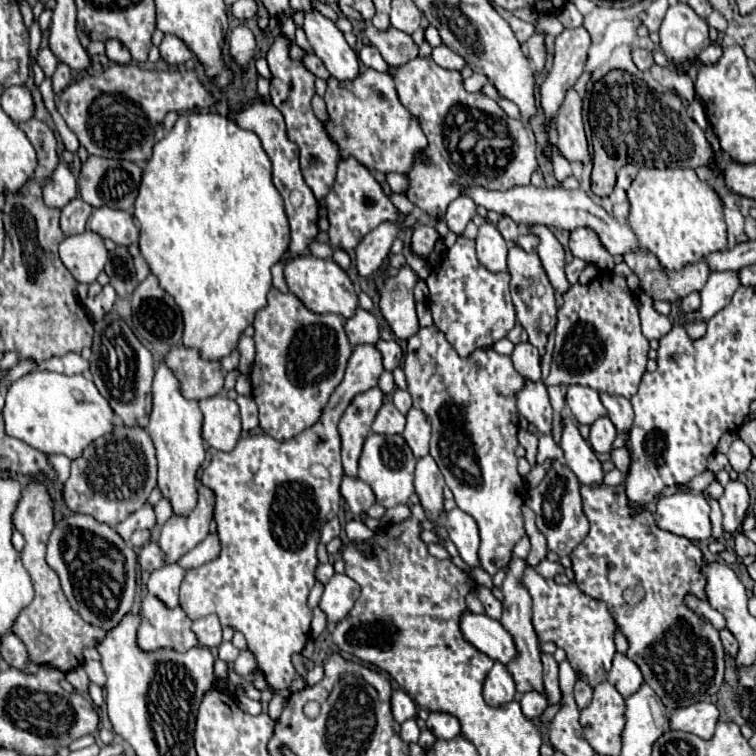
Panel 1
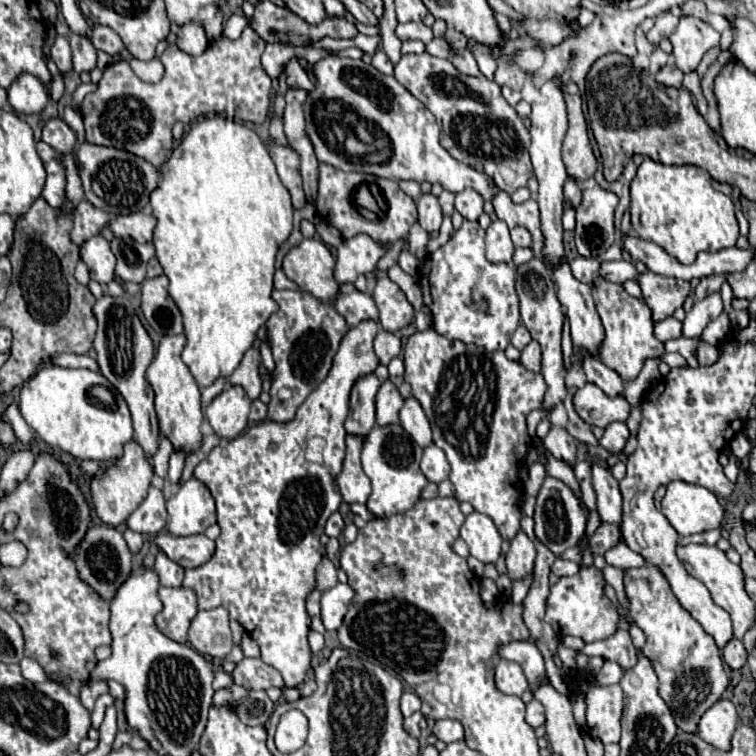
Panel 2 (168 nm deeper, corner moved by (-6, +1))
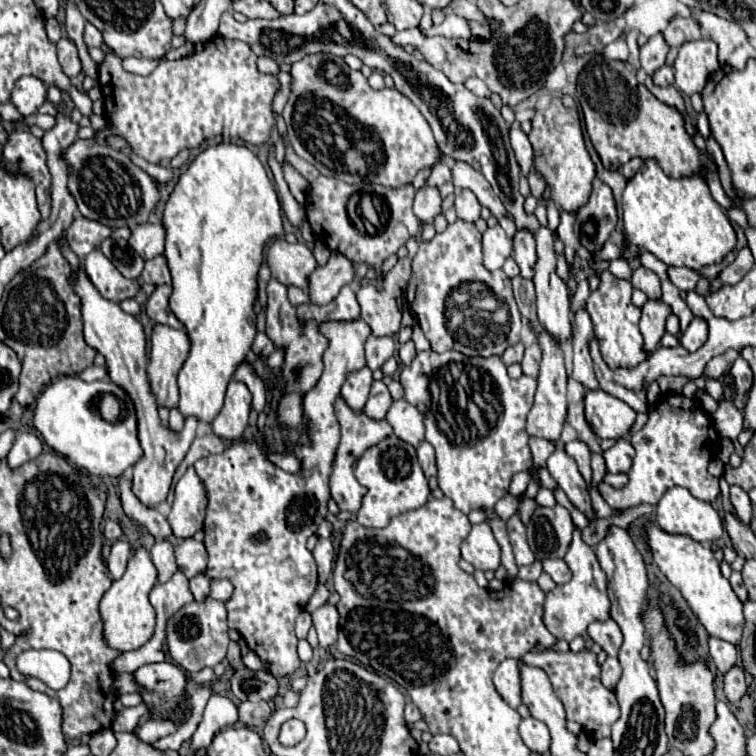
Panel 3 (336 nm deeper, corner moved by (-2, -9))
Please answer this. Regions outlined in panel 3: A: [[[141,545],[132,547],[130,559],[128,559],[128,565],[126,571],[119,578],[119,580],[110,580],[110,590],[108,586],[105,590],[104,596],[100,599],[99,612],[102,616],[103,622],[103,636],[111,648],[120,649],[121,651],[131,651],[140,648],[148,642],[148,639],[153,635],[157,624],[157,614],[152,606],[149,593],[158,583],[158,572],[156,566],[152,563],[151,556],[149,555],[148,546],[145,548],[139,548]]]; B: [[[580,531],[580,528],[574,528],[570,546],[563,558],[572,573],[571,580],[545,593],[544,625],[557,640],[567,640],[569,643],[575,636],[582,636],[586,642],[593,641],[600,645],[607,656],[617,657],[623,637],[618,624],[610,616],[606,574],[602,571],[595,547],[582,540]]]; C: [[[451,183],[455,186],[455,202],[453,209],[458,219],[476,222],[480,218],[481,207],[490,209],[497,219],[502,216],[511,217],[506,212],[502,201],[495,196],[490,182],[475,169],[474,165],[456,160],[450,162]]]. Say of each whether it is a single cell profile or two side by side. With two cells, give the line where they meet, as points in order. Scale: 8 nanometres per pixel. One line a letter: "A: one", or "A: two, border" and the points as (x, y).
A: one
B: two, border (610, 617), (603, 620), (596, 619), (586, 628), (586, 633), (591, 640)
C: two, border (456, 190), (458, 188), (469, 189), (477, 197), (478, 203), (481, 206)

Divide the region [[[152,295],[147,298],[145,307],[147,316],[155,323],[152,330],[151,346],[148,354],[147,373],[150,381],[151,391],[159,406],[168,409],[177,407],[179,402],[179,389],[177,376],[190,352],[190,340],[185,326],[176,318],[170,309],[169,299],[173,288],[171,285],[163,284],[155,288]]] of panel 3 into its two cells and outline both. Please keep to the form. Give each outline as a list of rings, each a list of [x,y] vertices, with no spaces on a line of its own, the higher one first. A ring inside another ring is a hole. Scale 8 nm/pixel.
[[[163,284],[158,285],[155,289],[152,295],[147,298],[145,307],[147,316],[154,323],[168,325],[178,330],[185,329],[185,326],[170,309],[169,299],[173,291],[172,286]]]
[[[155,323],[151,334],[147,373],[151,391],[159,406],[177,407],[179,389],[177,376],[190,352],[186,329]]]

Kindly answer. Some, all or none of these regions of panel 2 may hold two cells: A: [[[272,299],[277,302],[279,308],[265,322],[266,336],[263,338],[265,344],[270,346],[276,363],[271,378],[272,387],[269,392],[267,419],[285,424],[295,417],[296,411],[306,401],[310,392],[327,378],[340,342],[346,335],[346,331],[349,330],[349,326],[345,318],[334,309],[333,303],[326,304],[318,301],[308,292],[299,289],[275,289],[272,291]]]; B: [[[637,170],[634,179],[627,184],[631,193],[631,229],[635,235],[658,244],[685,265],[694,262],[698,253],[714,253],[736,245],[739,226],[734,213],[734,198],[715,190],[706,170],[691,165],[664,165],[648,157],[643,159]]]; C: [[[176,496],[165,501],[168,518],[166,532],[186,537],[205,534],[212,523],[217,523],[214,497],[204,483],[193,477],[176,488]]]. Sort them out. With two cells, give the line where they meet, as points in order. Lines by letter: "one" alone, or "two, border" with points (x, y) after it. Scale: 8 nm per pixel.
A: one
B: one
C: one

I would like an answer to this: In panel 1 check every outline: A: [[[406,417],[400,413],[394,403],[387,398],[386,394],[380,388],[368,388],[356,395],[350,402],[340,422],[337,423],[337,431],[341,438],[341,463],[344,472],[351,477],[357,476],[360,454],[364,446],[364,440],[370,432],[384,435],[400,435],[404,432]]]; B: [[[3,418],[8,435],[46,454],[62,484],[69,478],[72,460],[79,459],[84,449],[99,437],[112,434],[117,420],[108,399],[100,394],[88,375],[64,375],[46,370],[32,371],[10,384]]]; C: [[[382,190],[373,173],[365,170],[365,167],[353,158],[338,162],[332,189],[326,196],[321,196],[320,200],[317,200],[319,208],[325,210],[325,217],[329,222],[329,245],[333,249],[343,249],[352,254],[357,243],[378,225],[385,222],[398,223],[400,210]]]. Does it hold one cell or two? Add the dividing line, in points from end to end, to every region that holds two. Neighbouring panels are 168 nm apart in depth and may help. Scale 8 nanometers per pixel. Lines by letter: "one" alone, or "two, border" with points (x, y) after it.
A: two, border (386, 397), (372, 420), (371, 431)
B: two, border (46, 454), (50, 452), (61, 453), (71, 460)
C: one

